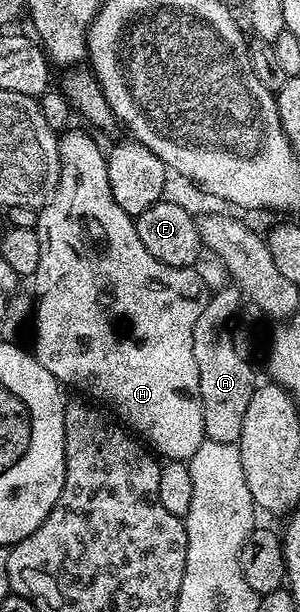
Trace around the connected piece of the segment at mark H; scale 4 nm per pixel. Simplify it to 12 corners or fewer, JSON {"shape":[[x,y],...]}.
{"shape":[[84,130],[38,210],[33,355],[155,454],[206,437],[193,268]]}

